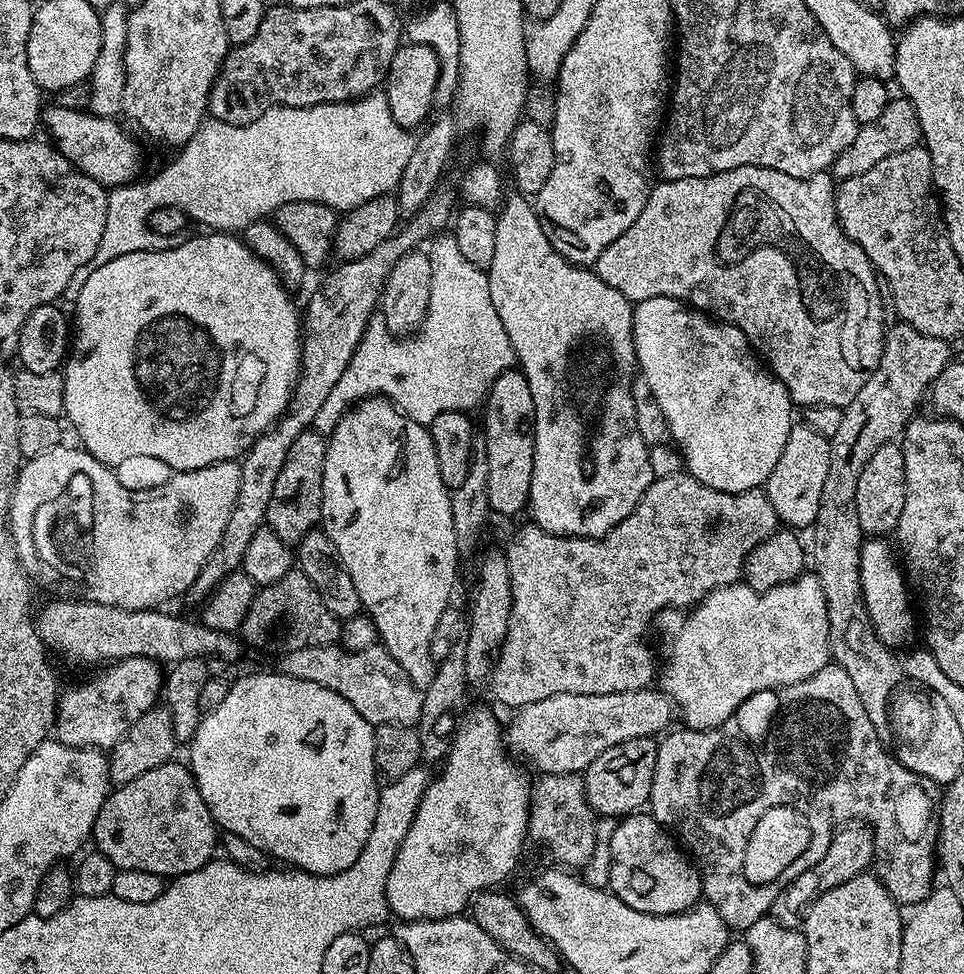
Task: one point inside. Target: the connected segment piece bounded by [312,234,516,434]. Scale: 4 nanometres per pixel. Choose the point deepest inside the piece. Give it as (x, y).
(449, 365)

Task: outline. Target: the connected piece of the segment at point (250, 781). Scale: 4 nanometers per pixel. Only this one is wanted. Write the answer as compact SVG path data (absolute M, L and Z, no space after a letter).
M279 670L273 672L256 672L253 676L241 675L228 689L226 699L218 710L207 713L201 719L198 730L190 742L192 760L190 767L192 777L196 780L198 790L215 818L217 825L224 828L232 836L245 840L252 848L273 856L276 860L285 860L285 865L293 869L309 872L315 876L333 876L358 862L358 854L366 846L370 838L370 830L374 830L374 814L378 814L378 798L381 785L378 783L376 767L374 766L374 728L342 698L342 694L334 694L334 690L326 690L326 686L318 686L318 682L306 682L302 678L285 676Z

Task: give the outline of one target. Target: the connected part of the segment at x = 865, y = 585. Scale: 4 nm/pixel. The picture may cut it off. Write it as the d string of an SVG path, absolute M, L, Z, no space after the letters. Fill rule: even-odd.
M868 538L861 543L860 546L860 577L862 578L862 590L864 591L864 605L866 606L866 610L868 611L868 617L870 618L870 622L874 626L874 630L878 634L878 638L881 642L888 645L889 648L893 650L900 650L900 647L903 646L904 643L907 642L908 639L912 636L912 612L914 616L914 608L912 610L911 606L908 605L908 596L910 600L910 585L906 579L906 573L902 567L901 561L898 559L897 553L894 551L893 545L889 543L889 541L884 538Z

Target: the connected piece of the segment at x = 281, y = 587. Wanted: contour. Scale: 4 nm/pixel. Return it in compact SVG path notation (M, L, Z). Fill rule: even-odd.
M293 570L278 578L278 582L263 585L257 591L254 602L250 602L250 610L246 610L239 635L247 647L249 644L260 652L283 654L310 646L337 643L340 639L340 626L341 621L330 614L330 610L326 610L318 590L314 590L314 582L310 582L306 574Z

